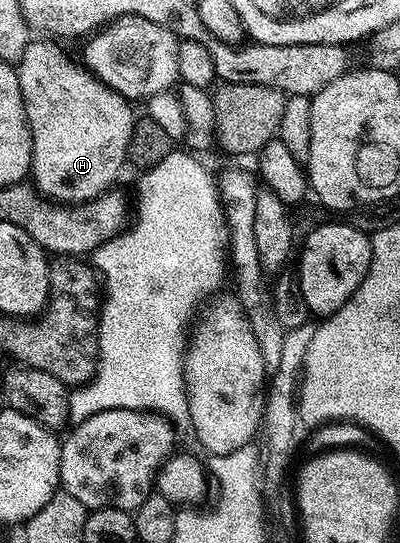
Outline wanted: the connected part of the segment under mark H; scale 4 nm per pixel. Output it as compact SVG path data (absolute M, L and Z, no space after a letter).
M53 39L30 40L16 71L33 140L32 184L43 198L72 207L94 201L116 186L113 184L120 179L121 168L127 165L135 112L129 98L119 95L116 88L106 82L97 80L80 64L77 66L57 45L60 44Z

